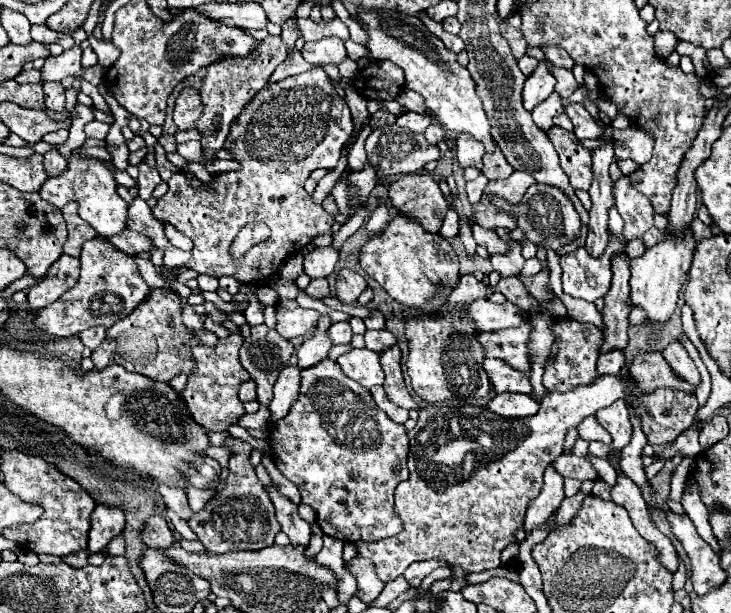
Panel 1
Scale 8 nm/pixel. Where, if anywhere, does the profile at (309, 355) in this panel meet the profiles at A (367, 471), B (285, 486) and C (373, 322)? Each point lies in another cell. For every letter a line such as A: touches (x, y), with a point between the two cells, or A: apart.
A: touches (315, 364)
B: apart
C: apart

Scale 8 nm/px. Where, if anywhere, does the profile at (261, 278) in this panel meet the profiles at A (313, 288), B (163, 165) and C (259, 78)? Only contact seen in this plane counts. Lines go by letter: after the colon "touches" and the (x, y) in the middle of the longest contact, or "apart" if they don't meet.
A: apart
B: touches (172, 175)
C: touches (239, 114)

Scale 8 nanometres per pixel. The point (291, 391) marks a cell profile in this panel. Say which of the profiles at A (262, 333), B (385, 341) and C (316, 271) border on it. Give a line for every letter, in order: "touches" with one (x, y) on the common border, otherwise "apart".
A: touches (274, 384)
B: apart
C: apart

